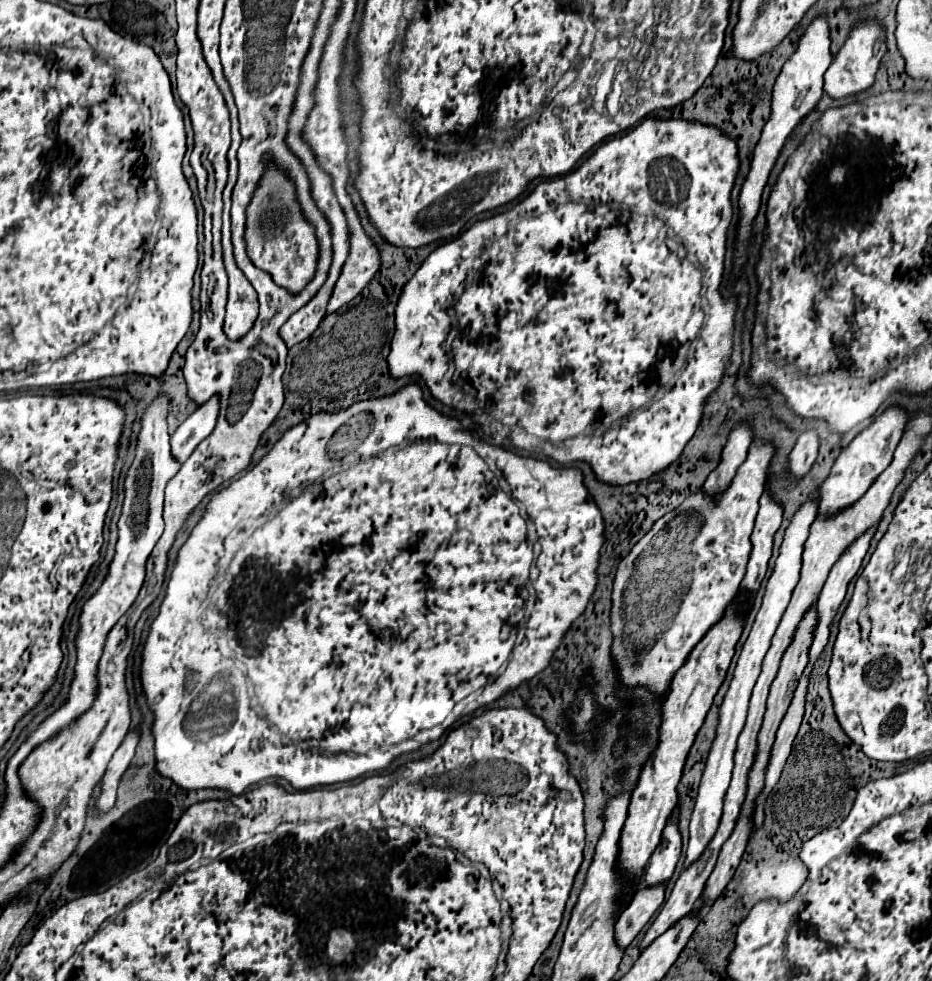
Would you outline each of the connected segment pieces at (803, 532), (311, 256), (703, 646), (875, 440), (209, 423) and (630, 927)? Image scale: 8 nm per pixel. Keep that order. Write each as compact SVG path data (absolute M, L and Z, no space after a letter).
M813 494L797 510L797 514L793 516L789 528L785 530L785 540L781 544L779 558L775 562L775 570L773 570L773 574L769 578L769 584L767 584L767 590L765 590L765 596L763 596L763 604L761 604L761 608L757 612L755 624L751 628L751 634L749 634L747 642L743 644L743 652L739 656L731 686L729 686L729 690L725 694L725 700L721 704L721 710L719 710L717 736L713 740L711 752L709 752L709 758L707 758L707 764L705 764L705 772L703 772L703 778L701 778L701 784L699 784L697 804L695 804L695 810L691 814L691 826L689 826L691 838L689 838L685 866L701 856L701 852L705 850L705 846L709 844L709 840L713 838L713 834L715 834L715 830L719 826L721 808L723 808L723 796L727 792L727 786L729 786L729 780L731 780L731 770L733 770L733 752L735 752L735 746L737 746L737 736L739 736L739 732L743 730L743 724L745 724L751 690L753 690L753 686L757 682L757 676L761 672L761 662L763 662L763 658L765 658L765 654L769 650L769 644L771 644L771 638L775 634L775 628L777 628L777 624L779 624L779 620L781 620L781 616L783 616L783 612L785 612L785 608L787 608L787 604L791 600L793 588L799 582L801 552L803 552L803 544L805 544L805 540L809 536L809 526L815 520L815 514L817 514L817 500L815 500L815 494Z
M269 166L247 208L245 240L251 262L257 268L269 272L279 286L299 292L313 278L317 264L317 240L313 228L301 216L293 182L285 178L285 174L275 166Z
M731 604L723 616L721 622L717 622L707 636L695 646L695 650L689 654L685 666L675 674L675 680L671 682L671 690L661 706L661 724L659 724L659 744L655 752L645 762L637 788L633 790L631 804L629 804L629 816L621 832L619 842L619 868L633 876L641 876L643 868L647 866L649 856L661 842L661 832L665 828L665 822L669 820L673 808L677 806L677 784L683 774L685 760L689 756L689 750L693 746L693 740L699 732L699 728L705 722L705 716L713 704L713 698L717 690L721 688L727 668L731 664L731 658L735 654L735 644L741 636L743 620L735 612L735 604Z
M889 408L885 414L877 416L871 426L867 426L861 434L853 438L853 442L835 460L831 474L819 486L819 516L835 516L835 512L849 508L851 504L855 504L855 500L859 500L859 496L863 496L863 492L867 492L867 488L877 480L877 476L887 468L887 464L891 464L905 424L905 410Z
M211 398L207 404L203 404L199 410L195 410L177 430L171 434L171 454L179 464L183 464L197 444L205 440L215 428L215 418L219 414L219 402L217 398Z
M661 884L659 888L641 888L635 892L631 904L627 904L627 908L619 916L619 922L615 924L615 940L619 946L627 948L633 942L633 938L663 904L663 898L665 884Z

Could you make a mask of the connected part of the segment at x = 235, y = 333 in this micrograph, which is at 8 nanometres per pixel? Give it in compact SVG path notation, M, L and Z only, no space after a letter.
M241 282L241 286L231 288L231 298L227 302L227 316L223 326L225 334L231 340L241 340L257 320L257 308L251 308L251 304L247 304L251 300L257 302L257 294L253 294L251 298L251 292L245 292L249 288L249 282Z

